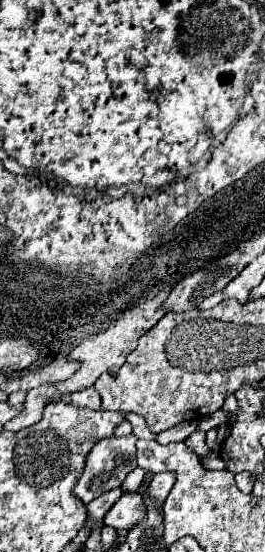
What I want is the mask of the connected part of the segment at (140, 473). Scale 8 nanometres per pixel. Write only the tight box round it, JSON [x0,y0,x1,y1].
[123,468,145,492]

